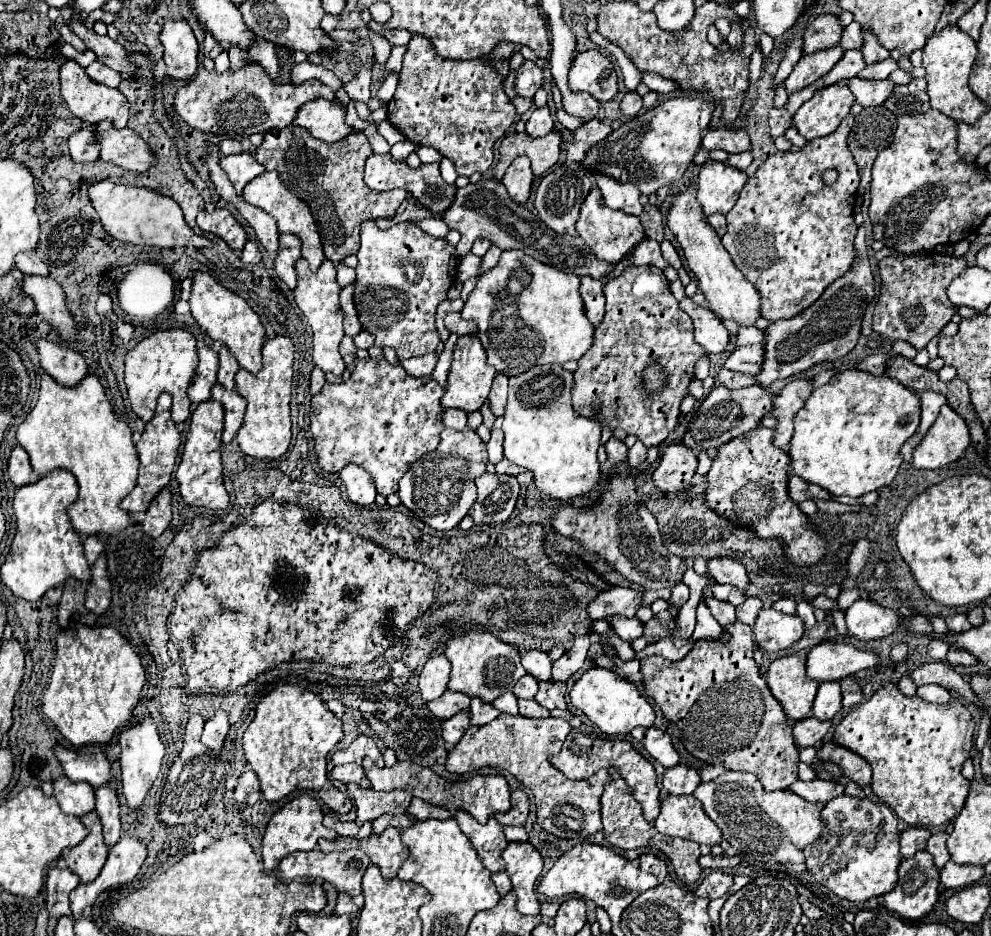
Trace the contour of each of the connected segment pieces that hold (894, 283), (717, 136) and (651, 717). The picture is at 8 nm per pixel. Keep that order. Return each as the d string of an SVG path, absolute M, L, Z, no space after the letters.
M939 252L913 258L883 258L879 262L879 270L881 294L875 304L873 330L883 332L883 336L901 338L917 350L923 350L935 336L941 334L945 324L957 312L957 306L947 300L947 286L965 270L963 258Z
M727 128L707 130L701 142L703 142L703 148L707 148L707 150L721 148L729 154L739 154L739 152L751 150L751 138L747 136L745 128L739 128L739 130L727 130Z
M607 668L587 670L575 682L569 696L571 696L571 704L581 712L585 712L591 718L591 722L597 724L605 734L629 734L637 726L651 728L655 722L655 710L647 702L647 698L643 698L631 682L627 682L617 672Z

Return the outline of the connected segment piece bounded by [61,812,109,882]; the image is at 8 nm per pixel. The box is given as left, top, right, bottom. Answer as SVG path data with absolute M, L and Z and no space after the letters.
M95 812L83 816L81 822L85 826L89 826L89 836L83 842L79 842L75 848L63 850L61 856L67 864L67 868L71 868L81 878L81 882L93 882L99 876L101 866L107 860L109 848L103 842L101 822Z

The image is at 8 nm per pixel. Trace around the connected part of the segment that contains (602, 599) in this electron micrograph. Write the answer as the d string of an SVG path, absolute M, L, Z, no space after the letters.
M611 586L609 590L603 590L603 594L599 594L587 608L587 614L591 620L599 620L599 618L611 618L615 614L625 616L625 618L633 618L635 612L641 606L651 606L653 600L662 598L669 601L671 590L663 589L653 590L635 590L635 588L617 588Z

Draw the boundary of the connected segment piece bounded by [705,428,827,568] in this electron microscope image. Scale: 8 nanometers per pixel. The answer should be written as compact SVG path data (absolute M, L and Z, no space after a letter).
M757 428L753 432L743 434L741 438L733 438L731 442L727 442L727 446L719 448L719 456L713 460L713 466L707 474L705 504L715 514L719 514L721 518L725 518L727 522L735 526L749 526L751 530L755 530L757 538L783 540L783 552L785 552L787 564L797 566L797 568L813 566L825 556L827 542L825 542L825 536L817 532L817 528L809 522L809 516L799 508L799 504L791 500L789 488L787 488L787 482L789 482L787 468L789 468L791 456L787 454L787 450L773 444L773 434L775 432L771 428Z

